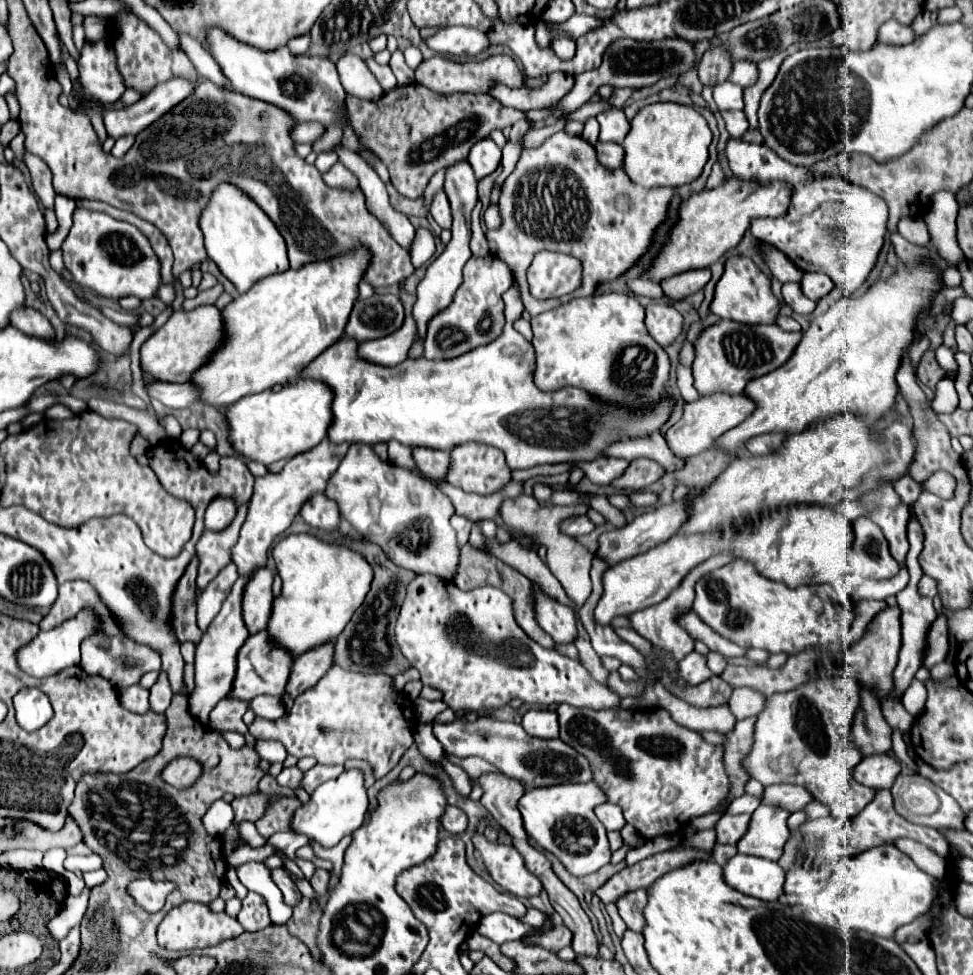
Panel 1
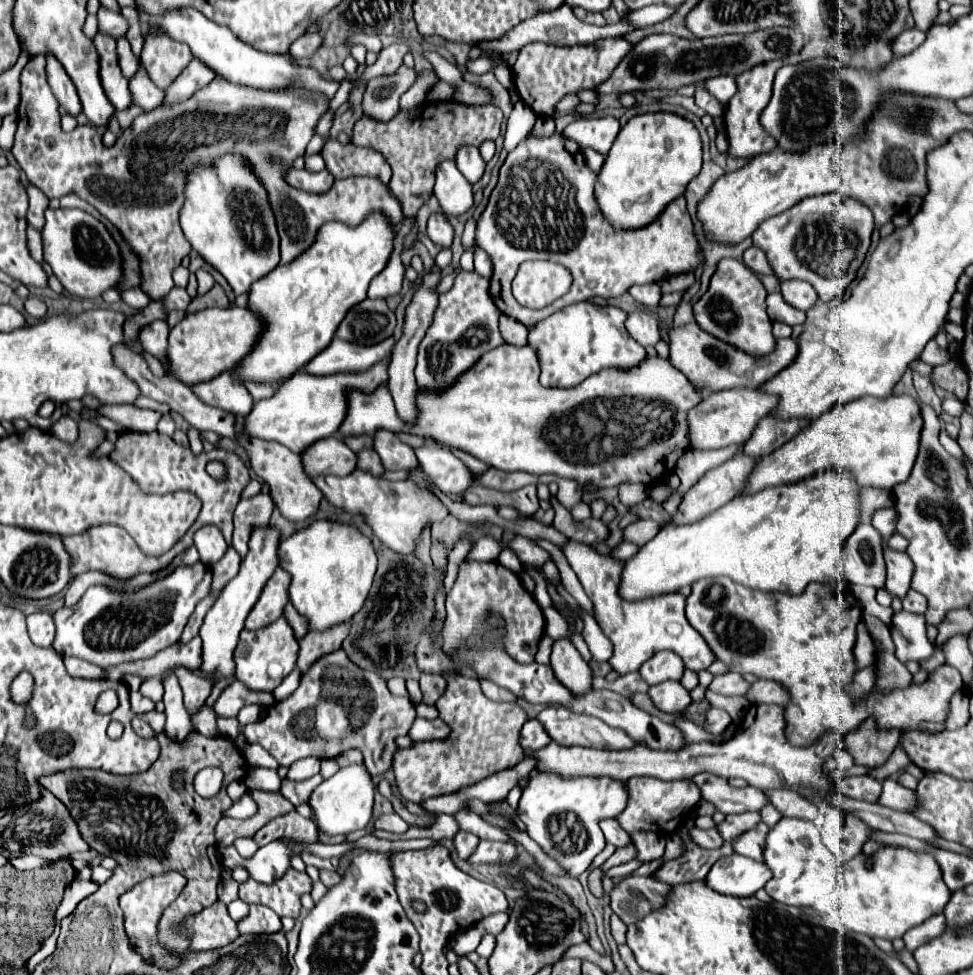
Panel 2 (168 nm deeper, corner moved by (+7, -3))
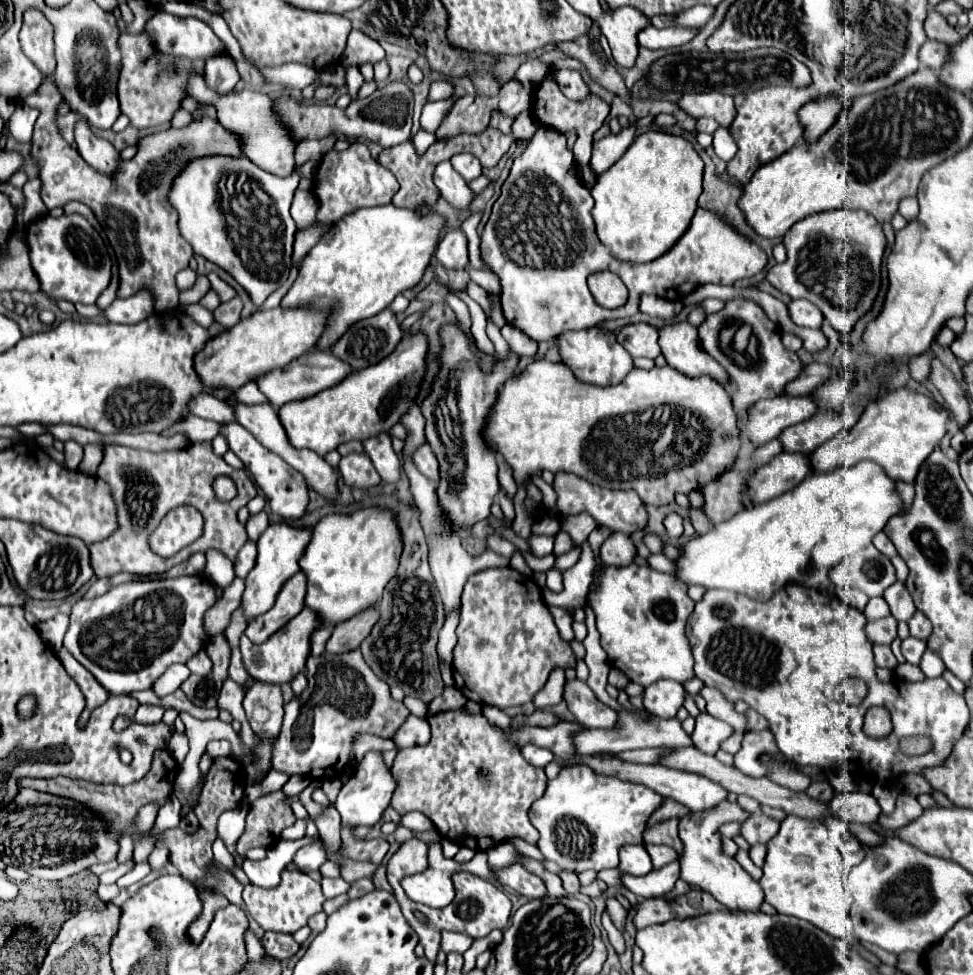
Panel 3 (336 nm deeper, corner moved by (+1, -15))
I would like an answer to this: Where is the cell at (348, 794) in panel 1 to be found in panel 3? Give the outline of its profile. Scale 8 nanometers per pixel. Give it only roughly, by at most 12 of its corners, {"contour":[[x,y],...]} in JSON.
{"contour":[[368,752],[334,808],[348,828],[374,826],[394,788],[380,754]]}

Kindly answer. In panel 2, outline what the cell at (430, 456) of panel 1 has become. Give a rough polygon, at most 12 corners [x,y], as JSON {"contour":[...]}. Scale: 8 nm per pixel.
{"contour":[[390,430],[374,434],[384,470],[418,466],[414,450]]}

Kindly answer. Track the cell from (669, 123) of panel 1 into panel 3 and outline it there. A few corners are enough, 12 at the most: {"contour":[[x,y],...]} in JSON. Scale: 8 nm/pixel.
{"contour":[[640,134],[592,186],[596,234],[648,262],[682,236],[704,162]]}

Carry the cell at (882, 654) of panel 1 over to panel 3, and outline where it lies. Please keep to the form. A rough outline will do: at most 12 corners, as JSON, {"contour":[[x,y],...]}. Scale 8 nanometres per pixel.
{"contour":[[892,616],[866,624],[872,644],[892,644],[896,620]]}

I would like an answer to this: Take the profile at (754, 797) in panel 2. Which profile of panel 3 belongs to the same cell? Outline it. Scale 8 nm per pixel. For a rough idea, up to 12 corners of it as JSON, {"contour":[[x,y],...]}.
{"contour":[[580,756],[594,772],[644,784],[692,812],[708,812],[728,792],[706,776],[660,764]]}

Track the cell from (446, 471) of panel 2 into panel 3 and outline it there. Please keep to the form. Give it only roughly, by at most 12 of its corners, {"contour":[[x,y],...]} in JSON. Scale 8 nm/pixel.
{"contour":[[428,444],[416,450],[414,464],[432,480],[440,480],[438,460]]}

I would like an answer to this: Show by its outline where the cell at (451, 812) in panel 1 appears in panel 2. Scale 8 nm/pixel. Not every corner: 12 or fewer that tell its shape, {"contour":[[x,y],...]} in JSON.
{"contour":[[386,814],[374,822],[376,830],[404,834],[408,830],[398,814]]}

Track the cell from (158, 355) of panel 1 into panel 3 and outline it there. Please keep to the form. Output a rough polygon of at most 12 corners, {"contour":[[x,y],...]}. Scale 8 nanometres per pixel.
{"contour":[[312,308],[258,310],[194,356],[208,388],[238,390],[310,352]]}

